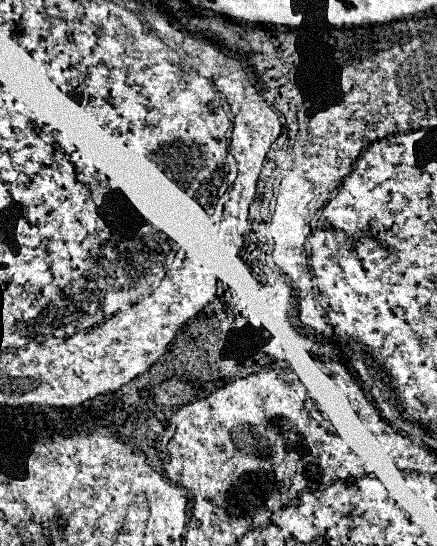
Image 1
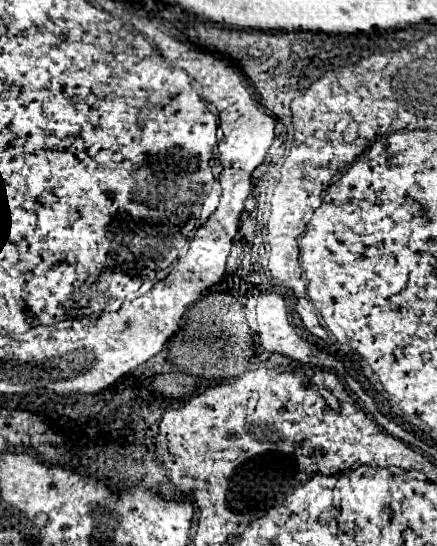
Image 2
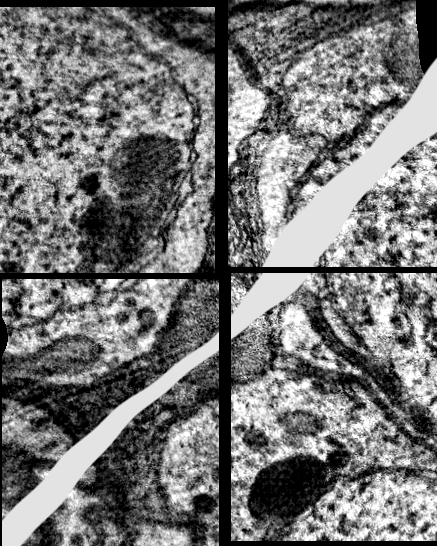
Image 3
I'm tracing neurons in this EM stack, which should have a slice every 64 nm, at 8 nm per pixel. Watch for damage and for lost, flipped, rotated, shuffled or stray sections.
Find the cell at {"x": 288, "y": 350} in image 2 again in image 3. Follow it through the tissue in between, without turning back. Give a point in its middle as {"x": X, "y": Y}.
{"x": 299, "y": 339}

